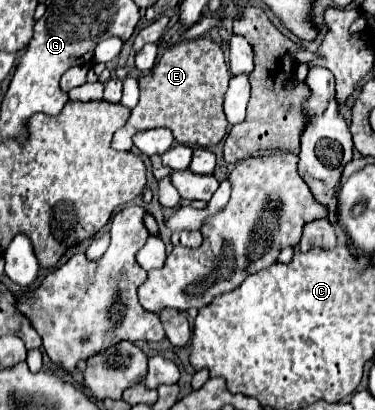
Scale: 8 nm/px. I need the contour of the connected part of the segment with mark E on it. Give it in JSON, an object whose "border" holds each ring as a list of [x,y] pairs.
{"border":[[[197,38],[167,46],[151,72],[139,78],[139,104],[131,110],[127,124],[115,132],[111,146],[115,150],[131,150],[131,138],[135,132],[159,126],[169,128],[179,144],[203,148],[219,144],[227,132],[227,120],[223,118],[223,94],[229,78],[231,74],[225,64],[223,50],[211,38]]]}

